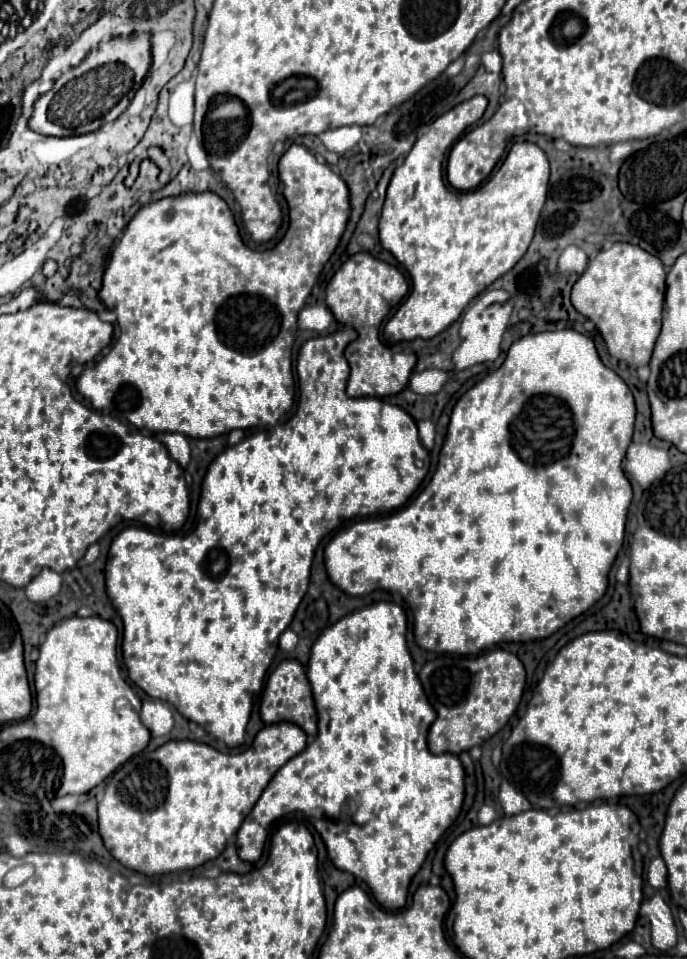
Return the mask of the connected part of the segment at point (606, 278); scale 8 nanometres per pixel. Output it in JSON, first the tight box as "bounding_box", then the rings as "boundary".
{"bounding_box":[571,243,665,367],"boundary":[[[615,243],[609,249],[601,249],[587,265],[583,275],[577,279],[571,291],[571,303],[573,307],[591,319],[599,333],[605,339],[605,345],[609,353],[617,359],[629,361],[633,357],[633,367],[649,365],[653,345],[659,337],[661,331],[661,309],[663,309],[663,299],[665,299],[665,269],[663,263],[647,253],[641,247],[635,247],[631,243]]]}

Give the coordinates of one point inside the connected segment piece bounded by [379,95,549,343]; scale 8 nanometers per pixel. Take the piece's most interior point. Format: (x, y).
(454, 244)

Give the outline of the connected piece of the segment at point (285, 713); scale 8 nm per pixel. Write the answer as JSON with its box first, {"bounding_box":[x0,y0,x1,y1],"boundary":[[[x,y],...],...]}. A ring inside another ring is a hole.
{"bounding_box":[261,659,317,737],"boundary":[[[285,659],[279,663],[279,667],[269,675],[263,699],[261,699],[261,719],[265,723],[279,723],[279,721],[289,721],[299,725],[309,737],[317,735],[317,711],[313,705],[313,695],[311,695],[311,685],[307,681],[305,669],[299,661],[295,659]]]}

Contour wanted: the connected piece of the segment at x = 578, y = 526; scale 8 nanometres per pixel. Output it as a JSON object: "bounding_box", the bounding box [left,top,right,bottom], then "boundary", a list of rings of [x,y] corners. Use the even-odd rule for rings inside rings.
{"bounding_box":[325,329,635,655],"boundary":[[[563,329],[563,331],[533,333],[517,339],[509,347],[503,365],[495,373],[475,383],[453,407],[451,421],[447,427],[447,439],[441,449],[441,459],[435,475],[431,477],[431,483],[427,485],[427,491],[421,491],[409,505],[389,515],[351,523],[347,529],[341,529],[327,543],[325,567],[329,579],[345,593],[355,597],[371,593],[375,589],[397,591],[413,611],[415,641],[419,647],[427,651],[477,655],[485,647],[497,645],[501,641],[533,641],[553,635],[565,623],[569,623],[571,619],[585,613],[591,605],[595,605],[607,589],[607,575],[623,545],[627,507],[631,503],[631,483],[625,477],[621,463],[631,443],[633,423],[635,423],[633,395],[625,385],[625,381],[615,371],[603,365],[591,337],[575,329]]]}

